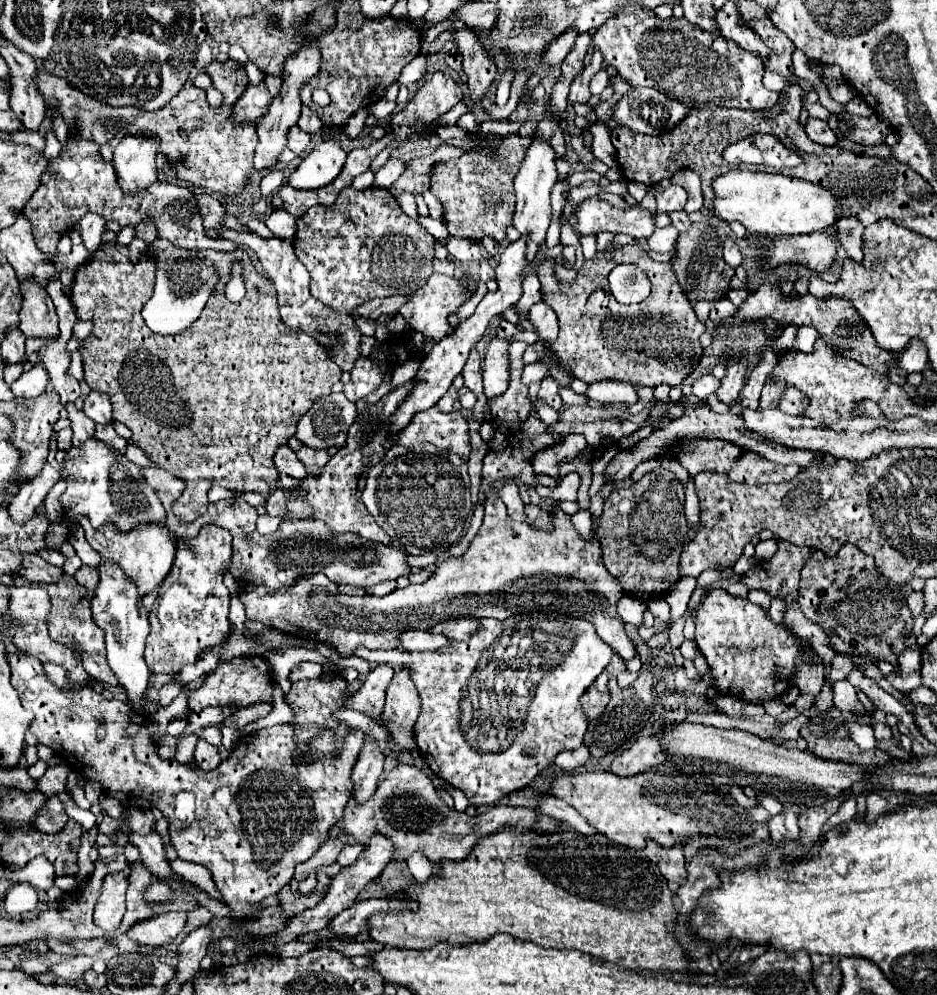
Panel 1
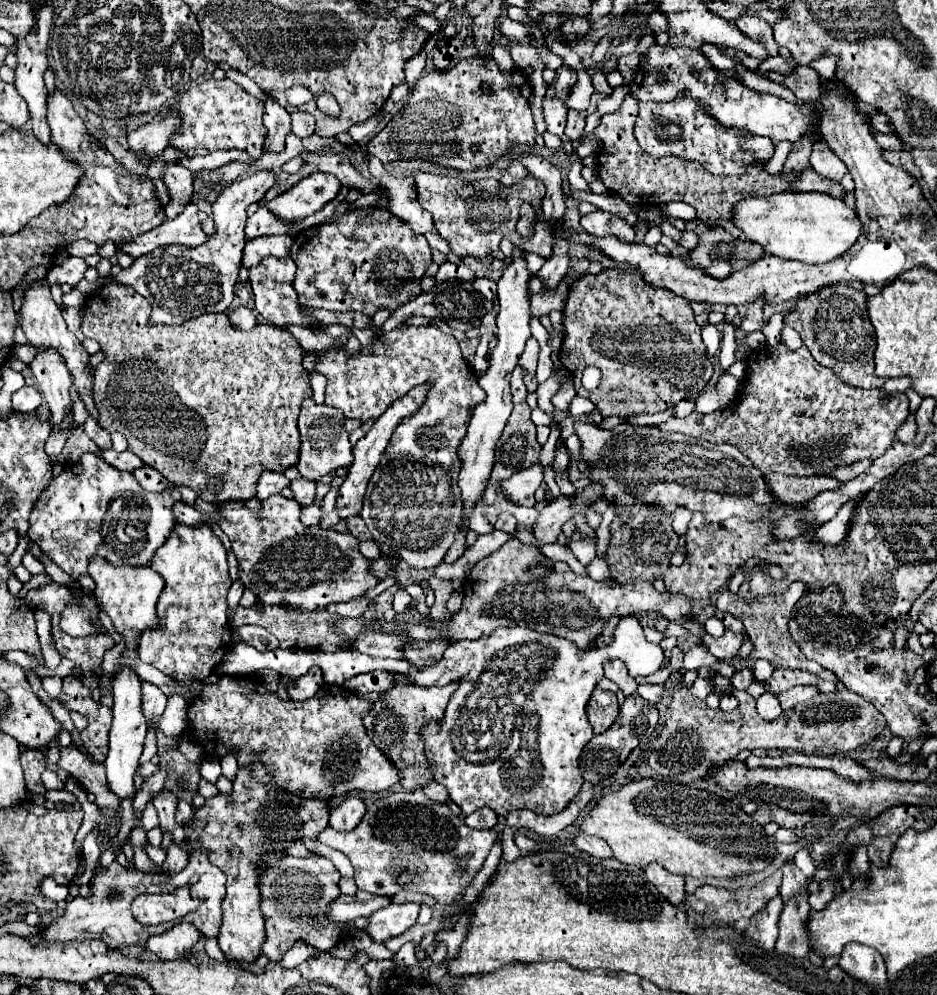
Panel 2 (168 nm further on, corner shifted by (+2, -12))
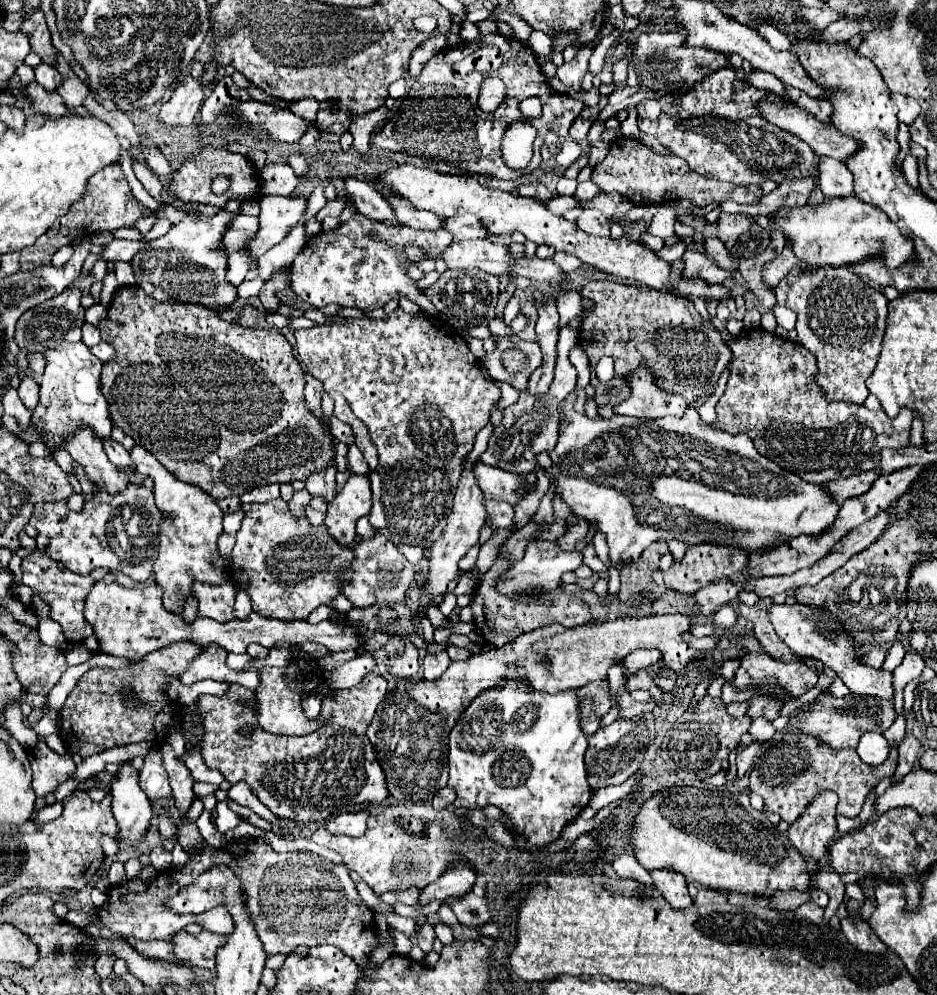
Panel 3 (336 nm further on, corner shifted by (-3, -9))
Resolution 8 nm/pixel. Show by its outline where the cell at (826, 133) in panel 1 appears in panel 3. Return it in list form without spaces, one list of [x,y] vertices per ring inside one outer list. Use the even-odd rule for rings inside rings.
[[[820,157],[820,173],[818,173],[820,189],[824,189],[826,197],[850,197],[854,195],[852,173],[840,161],[832,161],[828,157]]]

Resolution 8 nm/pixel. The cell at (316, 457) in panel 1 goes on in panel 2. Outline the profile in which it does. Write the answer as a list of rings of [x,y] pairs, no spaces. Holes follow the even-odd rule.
[[[297,478],[291,482],[289,486],[293,490],[293,498],[301,504],[301,506],[309,506],[315,500],[315,492],[317,492],[317,484],[313,480],[307,478]]]

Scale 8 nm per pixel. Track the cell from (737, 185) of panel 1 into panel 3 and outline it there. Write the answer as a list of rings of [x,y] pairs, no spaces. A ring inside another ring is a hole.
[[[858,197],[828,199],[824,205],[804,205],[794,209],[780,209],[776,213],[776,227],[788,237],[796,257],[808,265],[854,265],[870,257],[880,257],[886,269],[896,269],[914,261],[916,251],[912,239],[902,233],[882,209],[860,201]]]

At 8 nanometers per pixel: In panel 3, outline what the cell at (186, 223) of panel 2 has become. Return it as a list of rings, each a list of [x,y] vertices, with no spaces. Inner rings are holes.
[[[116,239],[104,245],[100,259],[106,263],[116,263],[116,261],[130,261],[136,255],[136,249],[140,245],[146,245],[146,241],[126,241],[126,239]]]

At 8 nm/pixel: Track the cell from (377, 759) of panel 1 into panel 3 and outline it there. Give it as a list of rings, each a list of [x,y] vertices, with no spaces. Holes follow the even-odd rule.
[[[358,811],[358,813],[344,813],[332,819],[326,829],[334,835],[348,835],[348,837],[362,837],[366,833],[366,821],[368,821],[368,811]]]

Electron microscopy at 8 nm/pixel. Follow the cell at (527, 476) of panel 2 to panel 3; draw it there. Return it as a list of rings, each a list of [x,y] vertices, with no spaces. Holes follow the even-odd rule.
[[[478,461],[474,465],[474,477],[486,499],[506,501],[510,505],[520,501],[520,497],[512,497],[512,489],[516,489],[516,473],[508,473]]]

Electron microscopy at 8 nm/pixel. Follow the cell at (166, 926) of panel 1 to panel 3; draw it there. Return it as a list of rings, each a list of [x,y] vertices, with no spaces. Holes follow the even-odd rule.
[[[178,931],[174,939],[174,955],[180,963],[190,963],[198,969],[216,969],[216,951],[224,945],[226,937],[216,937],[214,933],[202,931],[198,935],[188,935]]]

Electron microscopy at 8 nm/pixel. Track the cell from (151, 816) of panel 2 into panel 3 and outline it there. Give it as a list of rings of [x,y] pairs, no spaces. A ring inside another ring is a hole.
[[[150,751],[144,757],[144,767],[138,773],[140,777],[140,787],[148,795],[148,799],[162,799],[162,797],[172,797],[172,789],[168,783],[166,769],[162,765],[160,751]]]

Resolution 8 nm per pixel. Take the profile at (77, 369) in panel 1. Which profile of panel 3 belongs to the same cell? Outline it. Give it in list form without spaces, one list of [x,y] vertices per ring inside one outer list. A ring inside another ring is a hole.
[[[86,323],[82,327],[82,341],[88,345],[88,347],[94,347],[100,343],[100,333],[98,333],[98,327],[96,325],[90,325]]]

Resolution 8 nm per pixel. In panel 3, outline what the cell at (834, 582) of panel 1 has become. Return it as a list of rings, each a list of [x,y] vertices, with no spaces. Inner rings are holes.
[[[800,603],[794,605],[772,605],[768,611],[768,617],[774,625],[776,635],[794,651],[794,655],[802,659],[816,659],[830,667],[852,693],[860,695],[876,695],[892,701],[892,673],[884,669],[870,669],[856,657],[856,647],[848,641],[848,635],[842,633],[842,625],[836,617],[830,613],[824,613],[822,609],[812,609]]]

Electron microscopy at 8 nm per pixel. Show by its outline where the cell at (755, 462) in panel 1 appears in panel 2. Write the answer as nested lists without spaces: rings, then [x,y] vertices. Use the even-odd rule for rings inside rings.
[[[769,472],[763,478],[765,478],[767,488],[779,502],[785,500],[791,504],[807,502],[807,500],[815,498],[819,492],[835,490],[841,484],[827,476],[809,476],[807,478],[807,476],[789,476],[789,474],[777,474],[777,472]]]

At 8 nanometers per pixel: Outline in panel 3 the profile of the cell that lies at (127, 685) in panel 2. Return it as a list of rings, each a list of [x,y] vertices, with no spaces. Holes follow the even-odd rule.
[[[122,763],[112,785],[112,813],[118,823],[118,843],[136,849],[150,829],[152,805],[140,789],[138,771],[130,763]]]

